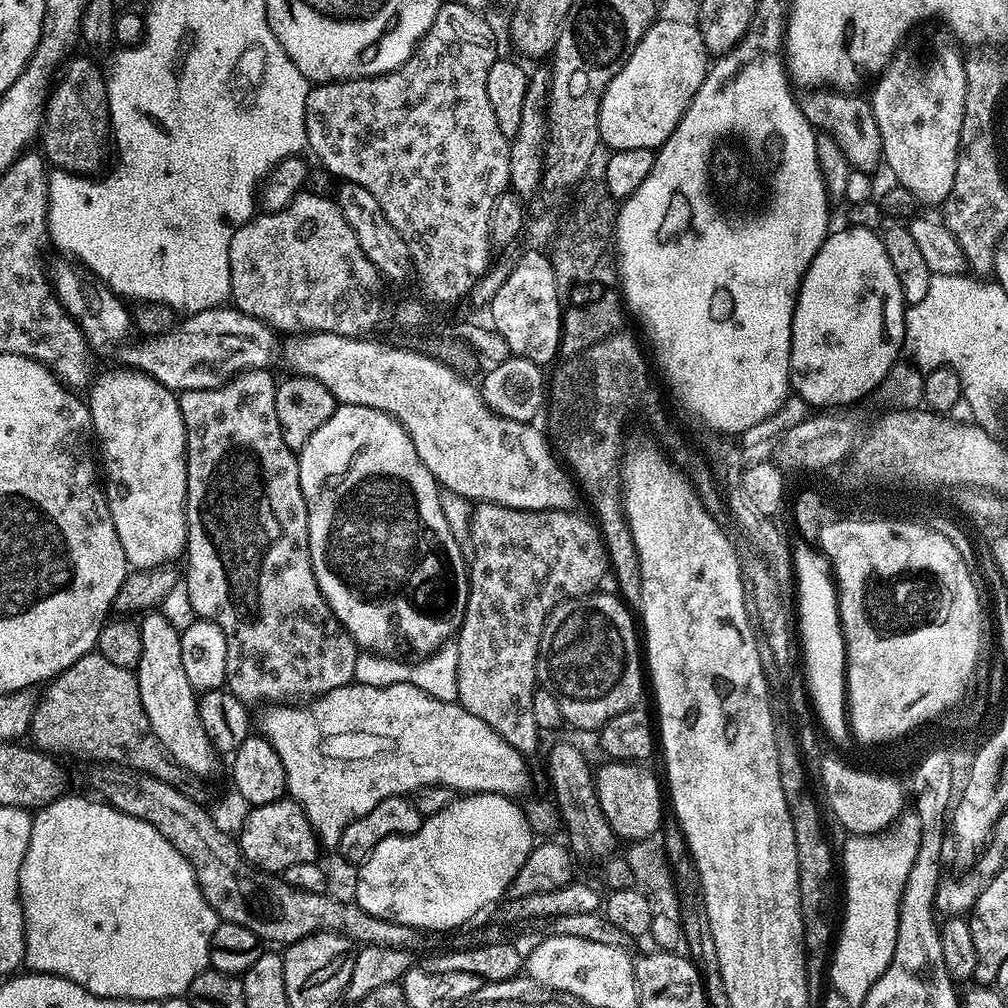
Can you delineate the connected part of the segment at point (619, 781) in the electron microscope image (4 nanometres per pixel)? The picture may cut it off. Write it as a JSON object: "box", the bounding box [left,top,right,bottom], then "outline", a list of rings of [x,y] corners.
{"box":[594,762,662,841],"outline":[[[604,762],[594,772],[596,801],[606,822],[610,822],[613,832],[621,841],[647,841],[655,837],[655,832],[660,828],[662,784],[644,768],[647,767],[636,762]]]}

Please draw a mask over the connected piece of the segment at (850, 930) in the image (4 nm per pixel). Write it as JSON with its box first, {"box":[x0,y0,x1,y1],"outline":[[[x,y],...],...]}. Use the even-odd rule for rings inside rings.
{"box":[830,815,918,1006],"outline":[[[901,815],[889,832],[883,834],[849,835],[842,848],[842,896],[848,901],[842,904],[844,925],[841,928],[839,925],[830,956],[830,988],[853,1006],[858,1006],[870,994],[870,986],[882,978],[896,949],[900,899],[918,848],[918,834],[914,833],[913,821],[907,816]]]}

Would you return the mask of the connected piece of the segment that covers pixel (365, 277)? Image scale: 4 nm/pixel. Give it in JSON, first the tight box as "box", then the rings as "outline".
{"box":[230,195,380,337],"outline":[[[306,195],[295,196],[285,209],[253,215],[230,238],[231,303],[280,334],[333,332],[363,337],[380,320],[380,271],[362,254],[362,246],[358,246],[358,238],[342,218],[335,199]]]}

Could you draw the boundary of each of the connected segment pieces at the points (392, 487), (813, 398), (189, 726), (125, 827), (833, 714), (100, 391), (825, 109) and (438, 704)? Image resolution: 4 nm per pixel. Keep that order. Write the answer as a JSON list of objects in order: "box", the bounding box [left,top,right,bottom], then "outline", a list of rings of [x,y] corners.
[{"box":[298,404,468,654],"outline":[[[340,404],[330,419],[322,422],[322,426],[314,430],[314,434],[310,434],[310,442],[306,442],[306,446],[300,449],[298,459],[300,461],[300,485],[308,507],[308,545],[314,566],[314,578],[330,610],[357,645],[361,649],[371,650],[376,654],[384,654],[392,650],[388,648],[413,648],[416,652],[424,652],[420,654],[428,654],[428,651],[434,649],[446,636],[451,637],[464,620],[464,607],[468,601],[466,558],[465,555],[463,558],[460,554],[461,541],[456,540],[454,534],[450,534],[450,526],[446,526],[446,518],[442,515],[442,502],[440,501],[442,489],[430,474],[430,470],[426,470],[422,458],[418,458],[414,450],[414,442],[410,442],[400,421],[370,406]]]},{"box":[788,226,906,410],"outline":[[[844,226],[841,232],[829,231],[828,237],[822,242],[818,254],[810,262],[804,280],[798,285],[796,303],[790,312],[790,347],[788,349],[788,371],[790,373],[790,388],[797,396],[804,399],[805,405],[816,410],[836,410],[841,406],[852,406],[855,400],[868,396],[884,379],[889,379],[902,356],[904,347],[904,316],[906,305],[902,298],[902,286],[898,286],[898,274],[894,274],[894,266],[890,266],[890,258],[886,258],[886,246],[876,232],[865,228]]]},{"box":[134,610,214,777],"outline":[[[156,610],[149,611],[139,621],[139,625],[142,654],[134,671],[152,733],[169,757],[181,764],[189,774],[207,777],[207,772],[212,768],[214,749],[199,716],[197,693],[192,691],[190,682],[186,679],[186,670],[182,666],[181,631]]]},{"box":[20,795,222,1000],"outline":[[[60,795],[57,800],[50,801],[35,813],[32,822],[32,833],[30,834],[30,846],[26,850],[26,858],[22,862],[22,870],[20,871],[20,901],[24,907],[24,937],[26,938],[24,959],[27,967],[33,972],[44,972],[47,976],[61,976],[78,986],[82,986],[90,994],[101,996],[102,998],[110,998],[111,1000],[171,1000],[183,997],[191,983],[194,982],[194,978],[198,978],[200,972],[209,967],[208,951],[210,950],[210,938],[214,934],[216,927],[222,922],[216,916],[211,906],[207,904],[206,898],[203,897],[203,892],[196,880],[195,870],[188,865],[188,860],[182,854],[178,854],[178,850],[174,850],[174,846],[170,846],[170,842],[166,842],[166,838],[162,838],[162,834],[158,834],[158,830],[154,830],[154,826],[150,826],[133,816],[122,814],[117,808],[112,808],[109,804],[103,803],[99,799],[91,798],[92,800],[87,800],[84,796],[68,795]]]},{"box":[791,541,854,750],"outline":[[[797,541],[791,549],[794,581],[796,585],[796,614],[798,636],[802,638],[802,656],[808,676],[808,698],[819,727],[827,736],[846,750],[854,744],[848,717],[847,656],[844,634],[840,626],[839,595],[828,559],[807,541]]]},{"box":[86,370,188,569],"outline":[[[127,370],[128,372],[108,372],[105,376],[97,375],[91,385],[92,397],[87,397],[86,403],[92,412],[92,431],[98,441],[98,452],[102,457],[102,472],[108,475],[106,480],[106,495],[110,518],[114,518],[114,530],[118,530],[118,542],[122,542],[124,556],[133,569],[153,568],[159,564],[171,564],[178,560],[178,556],[185,555],[188,546],[188,514],[186,505],[188,502],[188,457],[184,442],[184,423],[182,422],[182,410],[177,393],[172,392],[166,386],[159,384],[153,376],[145,376],[143,372]]]},{"box":[798,86,882,173],"outline":[[[816,86],[811,90],[801,91],[798,96],[798,111],[804,115],[806,122],[812,124],[813,129],[829,132],[842,146],[842,154],[846,154],[849,164],[857,172],[875,173],[876,167],[881,167],[882,138],[878,130],[878,122],[874,122],[874,110],[867,99],[860,94],[853,94],[848,90],[833,90],[827,86]]]},{"box":[262,682,524,850],"outline":[[[355,682],[342,686],[341,688],[335,688],[330,690],[322,697],[319,697],[311,706],[274,706],[271,707],[268,717],[264,720],[264,729],[262,729],[263,735],[269,740],[274,746],[274,750],[278,754],[278,758],[282,758],[282,766],[286,770],[286,782],[288,783],[287,795],[291,799],[296,801],[297,806],[304,811],[306,818],[308,819],[309,826],[312,827],[312,831],[316,835],[317,841],[321,845],[324,844],[332,850],[339,849],[340,839],[342,838],[342,830],[346,830],[346,826],[350,826],[350,822],[354,822],[354,818],[362,818],[362,814],[366,814],[370,810],[374,810],[374,806],[378,806],[378,802],[382,802],[382,798],[390,798],[391,796],[408,796],[409,794],[419,793],[422,788],[431,788],[433,786],[438,788],[455,788],[457,793],[460,794],[475,794],[478,792],[496,792],[500,796],[506,796],[509,798],[516,798],[520,791],[524,788],[524,762],[520,758],[521,753],[515,748],[511,748],[507,742],[504,741],[499,734],[493,731],[492,728],[488,728],[480,718],[474,718],[474,714],[467,712],[459,702],[453,702],[447,704],[442,702],[438,698],[434,698],[428,692],[423,692],[418,686],[413,684],[384,684],[381,688],[378,686],[366,686],[365,684],[357,684]]]}]

